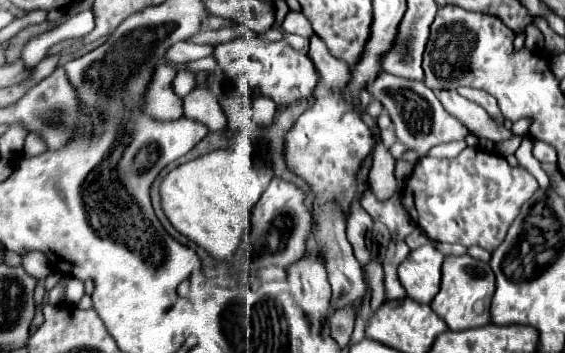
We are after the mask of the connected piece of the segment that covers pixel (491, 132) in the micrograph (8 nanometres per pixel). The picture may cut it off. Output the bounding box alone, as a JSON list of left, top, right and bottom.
[437,90,513,142]

